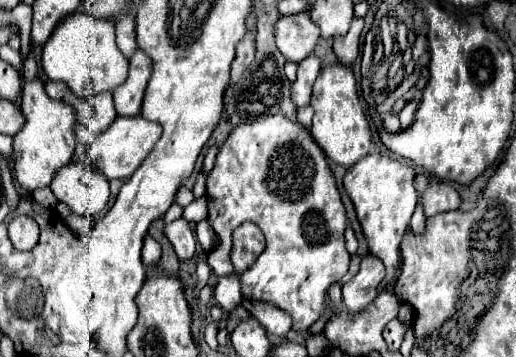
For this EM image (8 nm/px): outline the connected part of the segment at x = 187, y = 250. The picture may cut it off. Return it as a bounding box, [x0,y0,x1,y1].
[165,218,197,260]

